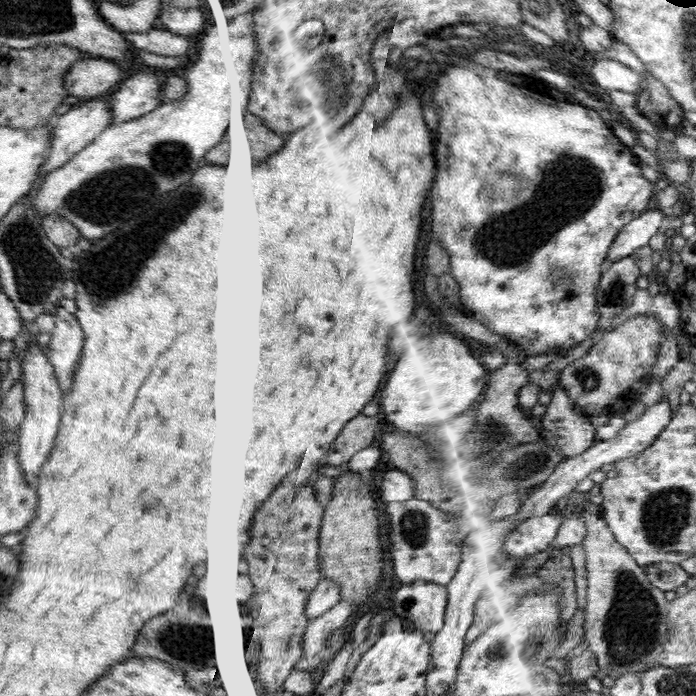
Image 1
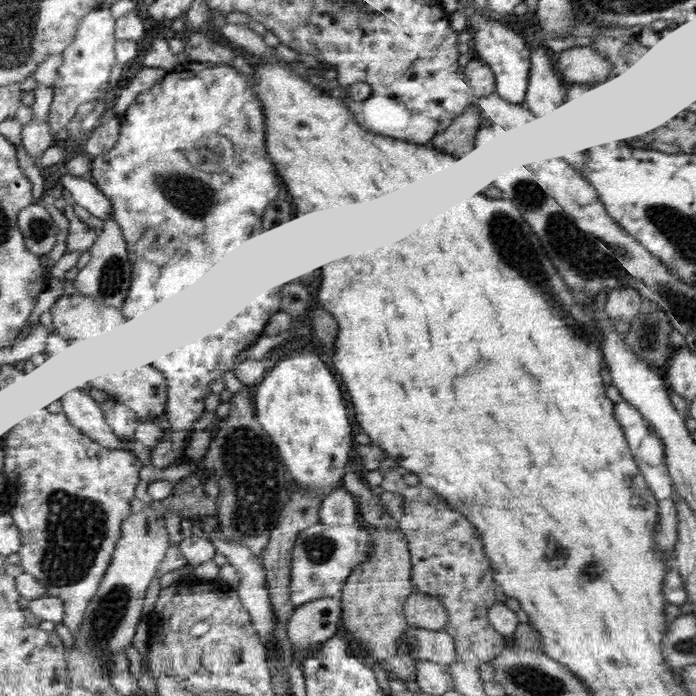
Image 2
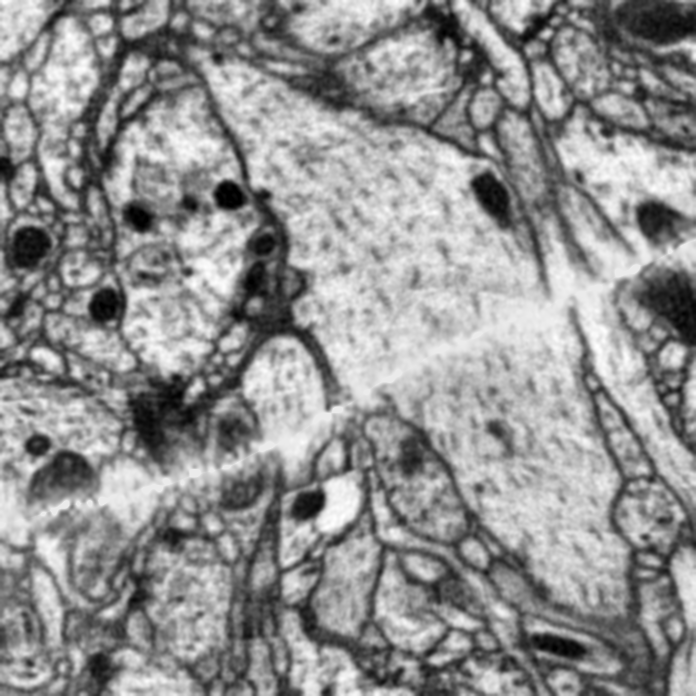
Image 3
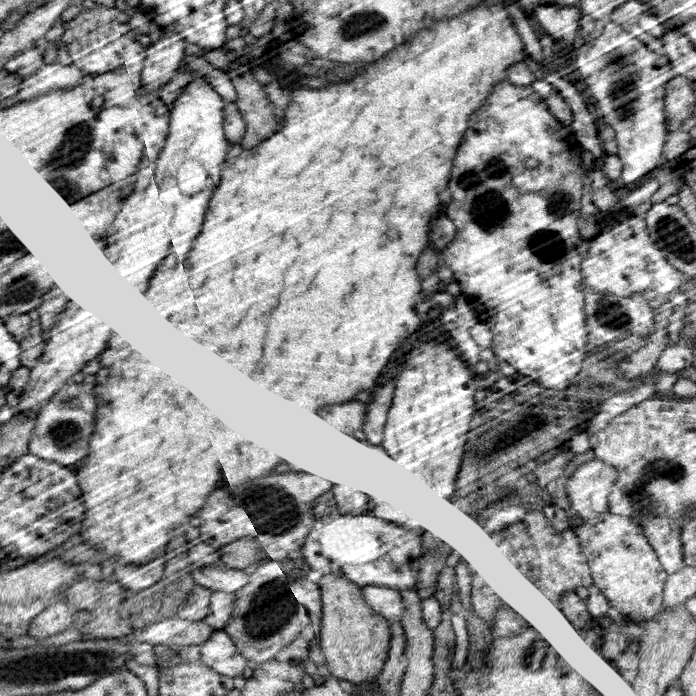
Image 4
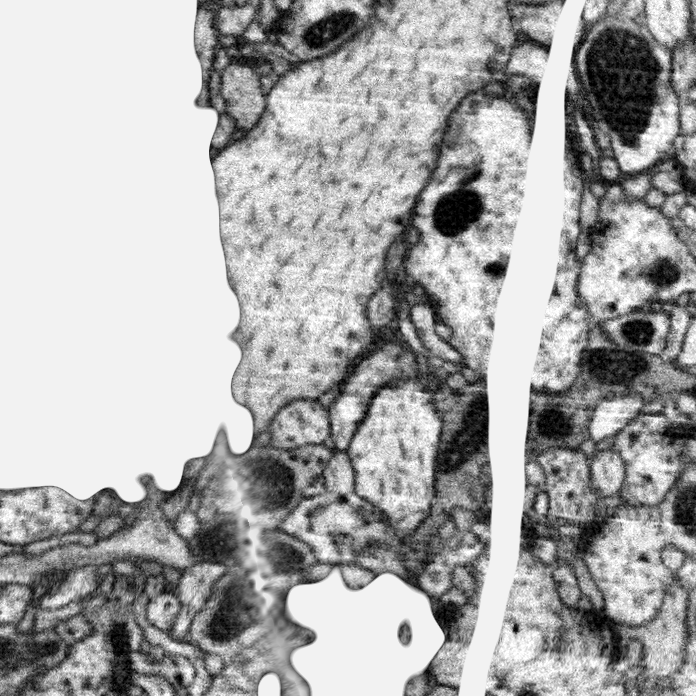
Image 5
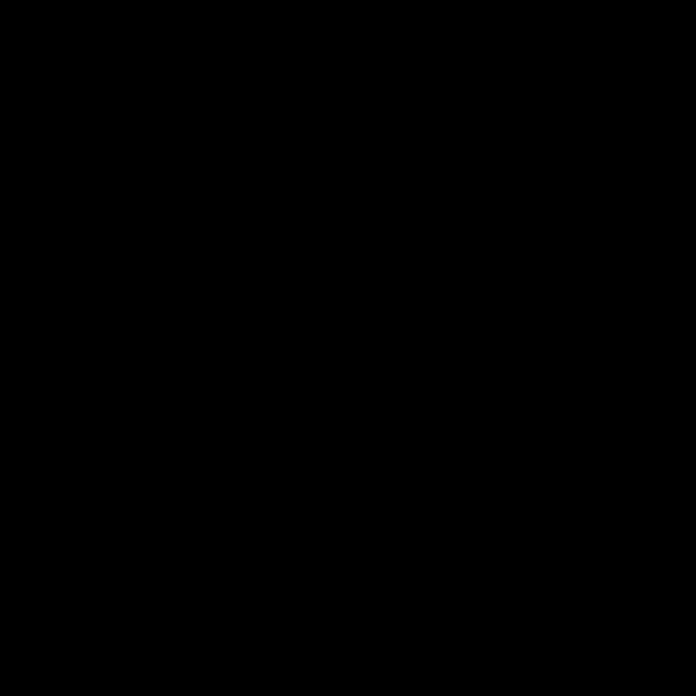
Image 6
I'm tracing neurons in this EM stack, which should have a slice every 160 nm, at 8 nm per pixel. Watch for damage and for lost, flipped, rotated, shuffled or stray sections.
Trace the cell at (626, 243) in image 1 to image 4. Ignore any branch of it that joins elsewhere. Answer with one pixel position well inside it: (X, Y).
(626, 81)

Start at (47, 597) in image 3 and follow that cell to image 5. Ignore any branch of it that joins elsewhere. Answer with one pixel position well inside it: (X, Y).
(694, 568)

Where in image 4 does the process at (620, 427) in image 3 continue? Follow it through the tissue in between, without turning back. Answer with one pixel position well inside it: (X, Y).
(65, 425)

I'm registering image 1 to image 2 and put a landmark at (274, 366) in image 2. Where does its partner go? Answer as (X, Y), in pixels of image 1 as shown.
(464, 361)

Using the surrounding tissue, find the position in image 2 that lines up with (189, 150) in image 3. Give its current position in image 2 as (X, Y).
(205, 125)

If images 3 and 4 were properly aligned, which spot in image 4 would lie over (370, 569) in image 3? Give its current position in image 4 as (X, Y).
(321, 603)

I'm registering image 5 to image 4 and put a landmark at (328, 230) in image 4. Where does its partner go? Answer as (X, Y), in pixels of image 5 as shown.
(298, 229)

